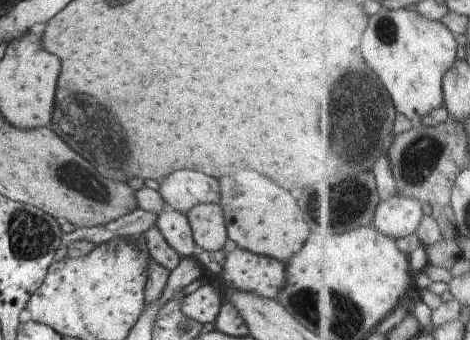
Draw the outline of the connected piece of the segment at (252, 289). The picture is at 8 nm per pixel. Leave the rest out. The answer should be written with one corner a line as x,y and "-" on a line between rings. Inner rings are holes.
229,246
221,279
228,287
276,299
285,286
285,263
258,255
238,246

